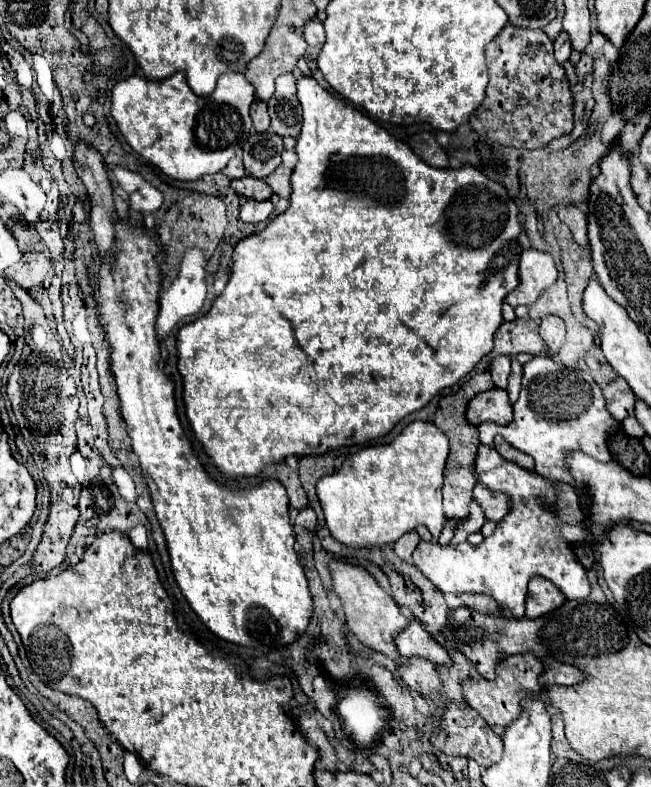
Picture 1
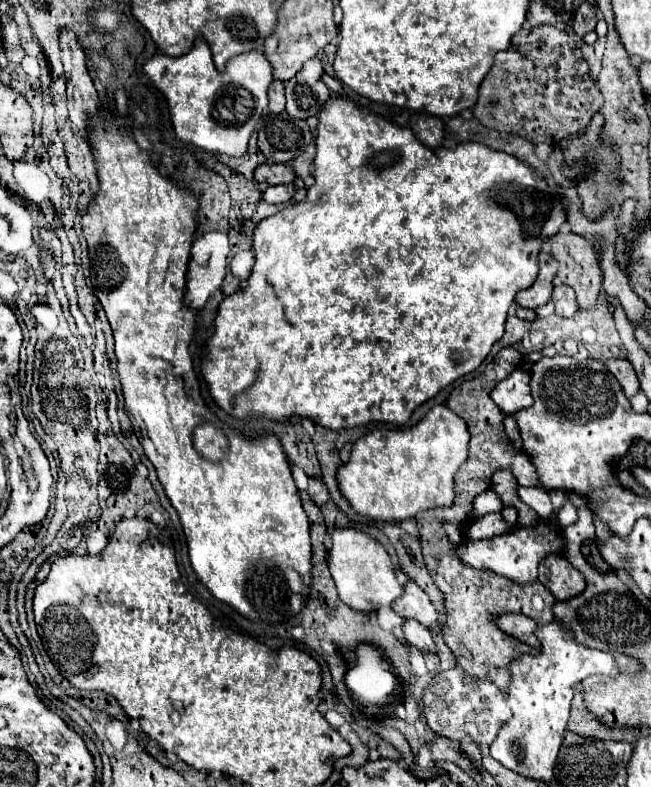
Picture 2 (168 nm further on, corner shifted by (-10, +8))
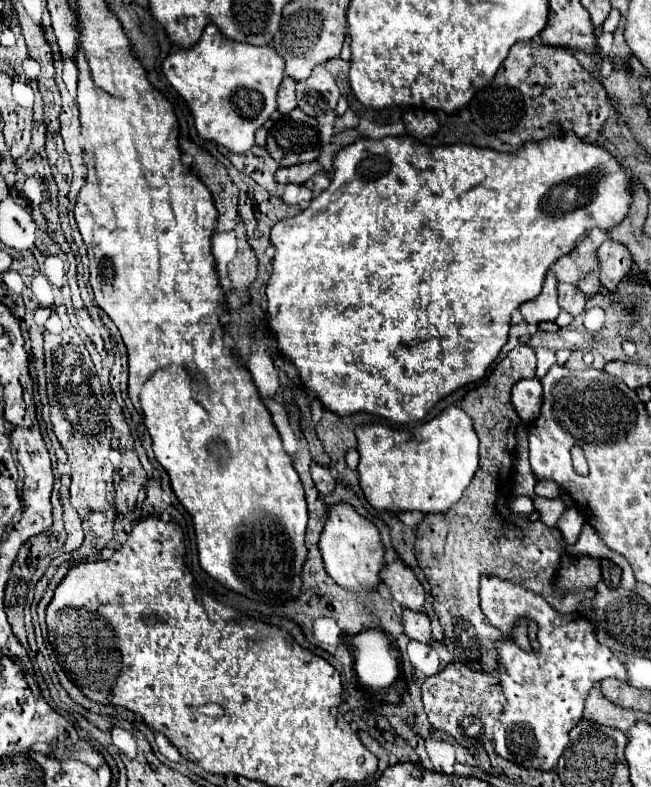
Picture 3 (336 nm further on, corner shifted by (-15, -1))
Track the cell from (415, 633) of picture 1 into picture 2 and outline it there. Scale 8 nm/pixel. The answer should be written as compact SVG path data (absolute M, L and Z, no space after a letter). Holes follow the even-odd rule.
M408 579L406 587L404 587L404 595L392 603L392 609L406 621L406 619L416 619L418 623L422 623L424 627L432 629L434 625L438 625L438 611L434 609L432 601L428 599L428 595L414 583Z

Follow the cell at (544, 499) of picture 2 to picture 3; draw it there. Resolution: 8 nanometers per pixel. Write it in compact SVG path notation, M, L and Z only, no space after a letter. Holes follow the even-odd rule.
M539 480L535 484L535 494L543 498L557 498L561 496L561 488L553 480Z

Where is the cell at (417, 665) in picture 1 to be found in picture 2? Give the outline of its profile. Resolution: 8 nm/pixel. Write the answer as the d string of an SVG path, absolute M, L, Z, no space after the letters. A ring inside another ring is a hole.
M406 621L404 623L404 637L410 647L416 647L422 653L436 653L436 645L432 641L432 635L426 627L422 627L418 621Z

